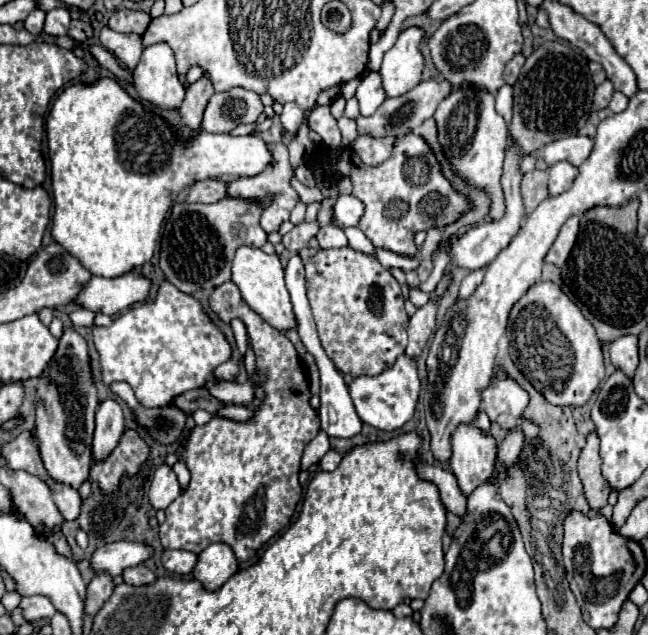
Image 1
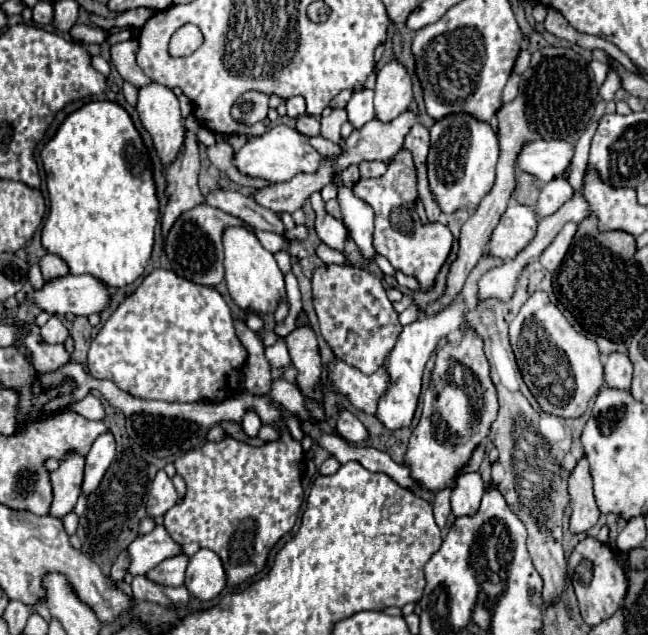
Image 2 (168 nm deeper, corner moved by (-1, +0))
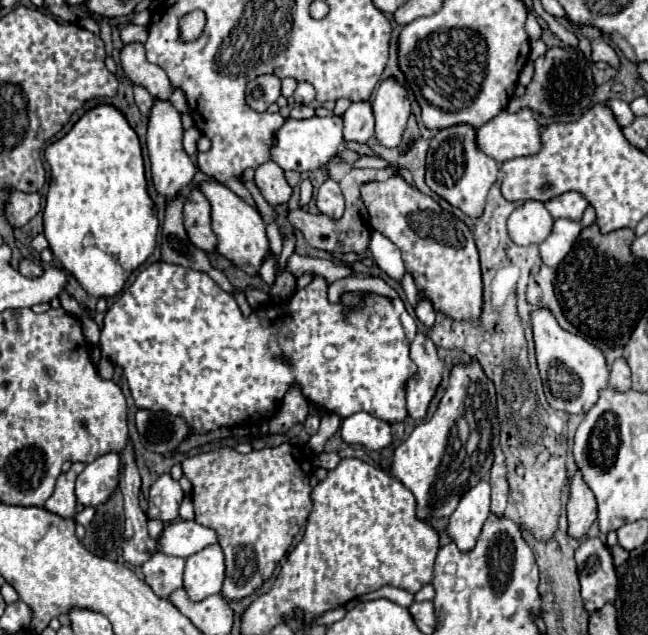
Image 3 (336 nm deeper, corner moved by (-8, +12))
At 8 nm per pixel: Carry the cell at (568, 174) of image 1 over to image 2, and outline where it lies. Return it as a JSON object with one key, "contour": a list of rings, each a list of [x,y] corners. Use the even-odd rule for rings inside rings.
{"contour":[[[555,178],[555,180],[547,182],[541,188],[541,194],[537,200],[537,216],[539,218],[551,216],[553,212],[557,212],[557,208],[561,208],[561,204],[565,204],[571,198],[573,198],[573,188],[567,180]]]}

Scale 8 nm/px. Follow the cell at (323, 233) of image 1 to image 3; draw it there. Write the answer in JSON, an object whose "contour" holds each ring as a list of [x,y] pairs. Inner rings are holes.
{"contour":[[[326,180],[320,188],[318,188],[318,194],[316,194],[316,206],[322,214],[334,218],[334,220],[340,220],[342,214],[344,214],[344,198],[342,198],[342,192],[340,192],[340,186],[338,182],[334,180]]]}

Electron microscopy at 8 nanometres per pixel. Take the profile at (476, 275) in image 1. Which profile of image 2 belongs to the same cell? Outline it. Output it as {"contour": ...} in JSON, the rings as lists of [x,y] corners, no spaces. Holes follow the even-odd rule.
{"contour":[[[455,300],[451,306],[441,310],[437,316],[419,318],[413,324],[405,326],[403,332],[399,334],[399,340],[397,340],[395,348],[391,350],[389,360],[387,360],[387,370],[391,376],[391,388],[381,396],[379,408],[377,408],[377,418],[389,430],[399,430],[399,428],[405,428],[411,424],[415,408],[417,408],[419,392],[421,392],[421,378],[423,378],[425,364],[427,364],[431,352],[435,350],[435,346],[439,344],[439,340],[445,338],[451,330],[461,326],[461,318],[463,318],[465,310],[467,308],[465,308],[463,300]]]}

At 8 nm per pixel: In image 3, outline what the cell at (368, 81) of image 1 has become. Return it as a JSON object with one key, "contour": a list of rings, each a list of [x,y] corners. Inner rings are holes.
{"contour":[[[362,100],[354,102],[344,112],[344,140],[354,142],[368,142],[374,136],[374,114],[372,104]]]}

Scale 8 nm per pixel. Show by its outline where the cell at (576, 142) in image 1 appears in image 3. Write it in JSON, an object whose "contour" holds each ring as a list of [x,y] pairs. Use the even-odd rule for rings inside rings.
{"contour":[[[502,110],[488,124],[476,130],[478,148],[498,160],[534,156],[542,150],[542,126],[530,110],[510,114]]]}

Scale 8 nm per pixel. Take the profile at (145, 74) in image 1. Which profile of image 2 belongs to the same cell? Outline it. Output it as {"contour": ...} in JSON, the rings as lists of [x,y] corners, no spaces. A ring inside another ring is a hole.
{"contour":[[[155,82],[145,86],[145,88],[139,88],[137,112],[139,112],[139,120],[141,120],[143,128],[153,138],[153,148],[155,148],[161,164],[165,168],[169,168],[169,164],[177,158],[177,152],[181,150],[181,144],[185,142],[185,126],[181,122],[181,110],[179,110],[179,102],[177,102],[175,94],[169,88],[161,86],[161,84],[155,84]]]}

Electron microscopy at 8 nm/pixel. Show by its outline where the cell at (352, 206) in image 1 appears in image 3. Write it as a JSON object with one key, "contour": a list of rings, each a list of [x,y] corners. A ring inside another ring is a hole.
{"contour":[[[372,230],[368,250],[372,252],[380,270],[384,270],[386,274],[390,274],[396,280],[402,278],[404,264],[402,264],[402,258],[400,258],[400,250],[384,234],[380,234],[378,230]]]}

